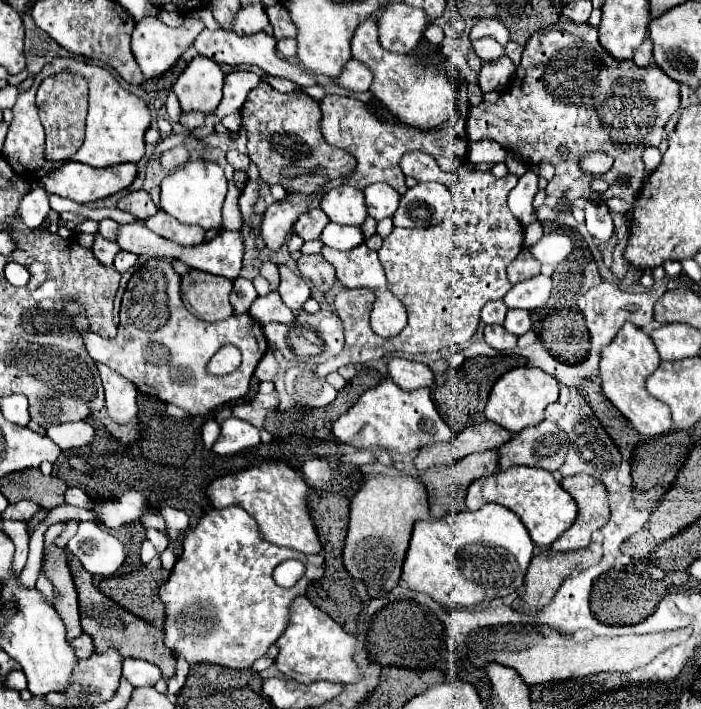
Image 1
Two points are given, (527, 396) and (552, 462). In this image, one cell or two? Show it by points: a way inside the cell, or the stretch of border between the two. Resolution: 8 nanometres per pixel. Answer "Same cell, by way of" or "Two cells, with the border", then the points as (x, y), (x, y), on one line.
Two cells, with the border (514, 434), (518, 434), (519, 432), (521, 432), (521, 430), (524, 430), (525, 428), (536, 426), (544, 420)

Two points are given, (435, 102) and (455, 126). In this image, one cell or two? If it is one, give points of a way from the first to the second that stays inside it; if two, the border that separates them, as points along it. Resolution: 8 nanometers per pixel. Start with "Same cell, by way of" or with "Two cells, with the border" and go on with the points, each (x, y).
Two cells, with the border (397, 121), (405, 123), (407, 126), (420, 128), (421, 130), (438, 128), (454, 114), (456, 99), (460, 93)

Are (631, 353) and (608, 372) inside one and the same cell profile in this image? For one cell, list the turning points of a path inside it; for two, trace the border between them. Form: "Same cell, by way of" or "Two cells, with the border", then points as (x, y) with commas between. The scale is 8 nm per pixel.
Same cell, by way of (616, 358)

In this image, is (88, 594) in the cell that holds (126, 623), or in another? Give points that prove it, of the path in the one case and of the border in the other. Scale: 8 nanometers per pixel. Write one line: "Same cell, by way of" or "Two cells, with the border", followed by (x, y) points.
Same cell, by way of (108, 614)

